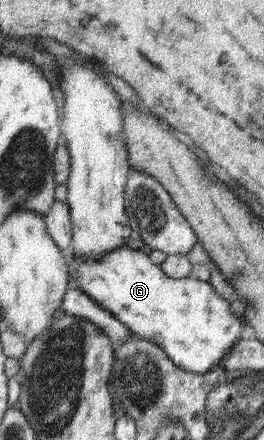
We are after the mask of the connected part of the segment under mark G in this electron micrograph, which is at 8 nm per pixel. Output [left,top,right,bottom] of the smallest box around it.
[65,244,243,373]

